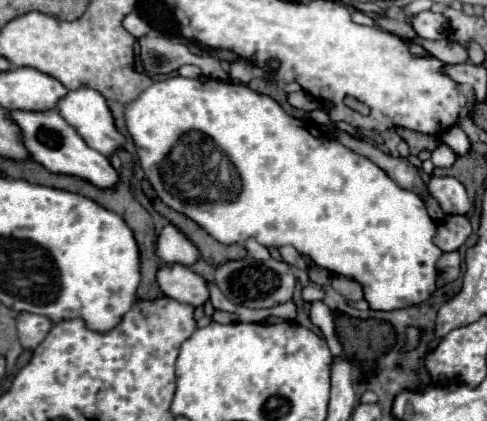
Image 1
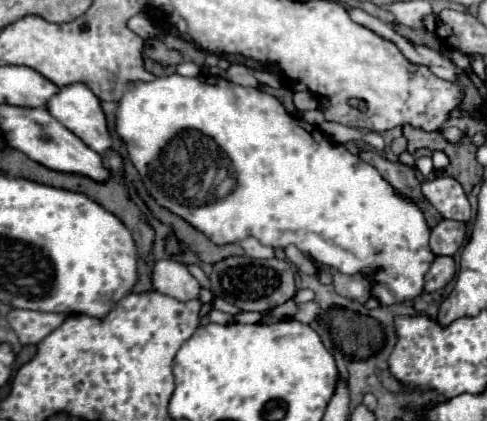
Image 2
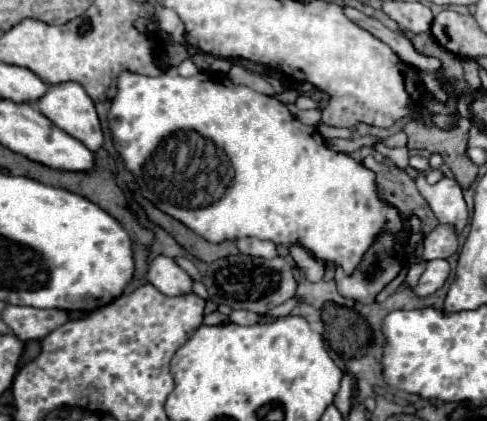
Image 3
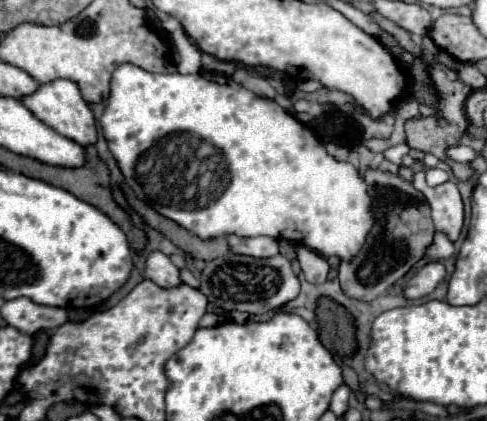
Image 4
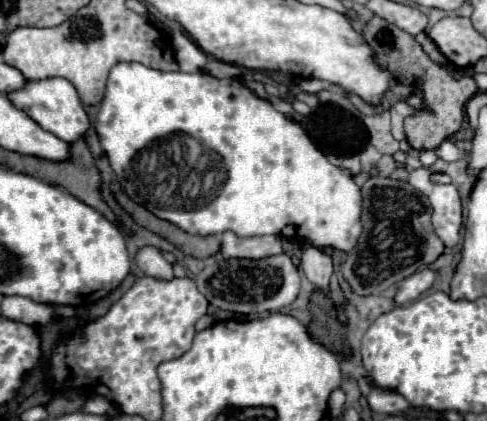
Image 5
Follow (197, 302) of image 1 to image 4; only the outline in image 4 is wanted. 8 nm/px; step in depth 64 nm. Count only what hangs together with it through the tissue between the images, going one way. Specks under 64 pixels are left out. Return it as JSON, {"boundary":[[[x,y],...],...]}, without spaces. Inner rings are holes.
{"boundary":[[[158,250],[150,252],[146,258],[146,270],[144,276],[150,278],[152,282],[156,282],[162,288],[172,288],[176,284],[180,284],[180,276],[178,276],[178,268],[170,262],[170,258]]]}

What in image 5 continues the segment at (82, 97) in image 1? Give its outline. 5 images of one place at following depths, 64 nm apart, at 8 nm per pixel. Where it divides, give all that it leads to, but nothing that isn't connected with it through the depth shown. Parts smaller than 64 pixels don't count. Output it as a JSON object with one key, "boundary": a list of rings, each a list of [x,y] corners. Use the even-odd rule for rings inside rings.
{"boundary":[[[48,78],[48,80],[26,80],[26,84],[22,88],[18,88],[16,92],[8,92],[8,100],[24,110],[34,122],[38,122],[44,130],[52,132],[54,136],[58,136],[64,142],[74,142],[78,138],[84,136],[84,132],[88,130],[90,122],[88,116],[80,104],[80,98],[76,94],[76,88],[64,80],[64,78]]]}

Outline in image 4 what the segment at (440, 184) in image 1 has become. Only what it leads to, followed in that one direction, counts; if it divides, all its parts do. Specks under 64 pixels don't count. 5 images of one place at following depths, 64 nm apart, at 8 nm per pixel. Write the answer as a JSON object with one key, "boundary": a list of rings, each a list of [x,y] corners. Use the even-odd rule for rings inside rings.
{"boundary":[[[424,172],[414,174],[412,186],[426,196],[432,208],[432,220],[434,220],[436,232],[442,232],[448,236],[450,242],[456,242],[464,224],[464,204],[462,204],[458,186],[454,182],[446,182],[436,188],[430,188],[426,184]]]}

